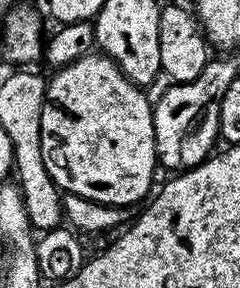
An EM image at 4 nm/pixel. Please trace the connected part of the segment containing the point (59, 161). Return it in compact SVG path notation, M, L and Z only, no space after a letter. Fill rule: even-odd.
M99 51L59 66L53 73L56 74L47 78L44 93L41 155L45 169L57 188L64 193L94 199L103 205L127 207L143 202L153 192L152 176L158 170L153 104L148 101L145 90L135 85L109 57Z

